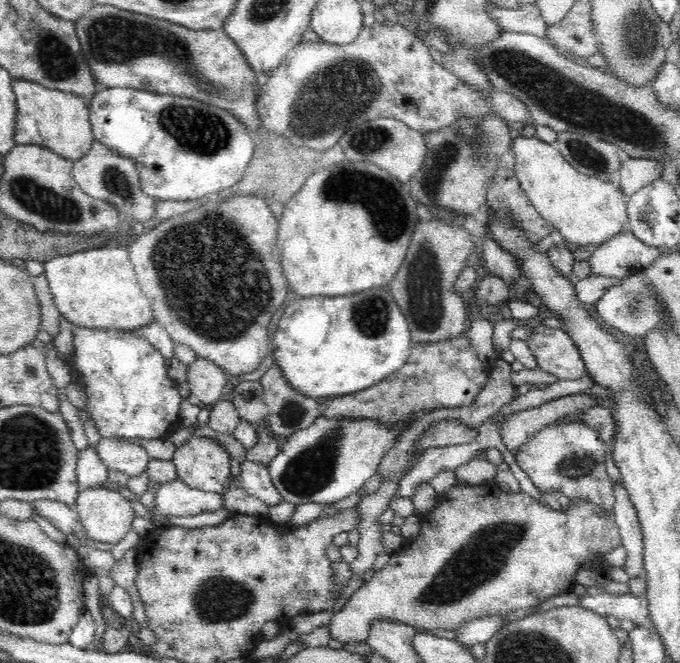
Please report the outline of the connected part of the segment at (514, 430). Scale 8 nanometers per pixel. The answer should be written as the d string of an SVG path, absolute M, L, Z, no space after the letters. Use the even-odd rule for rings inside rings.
M584 392L558 397L534 408L509 414L502 422L501 439L512 452L518 452L534 434L558 421L563 421L585 408L596 406L594 398Z

